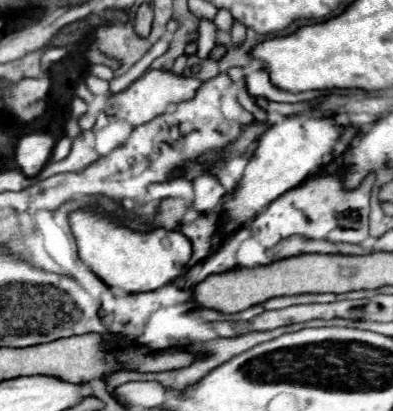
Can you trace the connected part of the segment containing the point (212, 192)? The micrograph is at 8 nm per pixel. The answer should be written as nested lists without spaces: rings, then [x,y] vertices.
[[[209,171],[195,175],[191,183],[193,183],[193,191],[195,191],[193,209],[197,213],[201,213],[205,209],[215,209],[219,205],[219,201],[223,199],[223,195],[227,193],[227,189],[219,183],[219,179]]]

